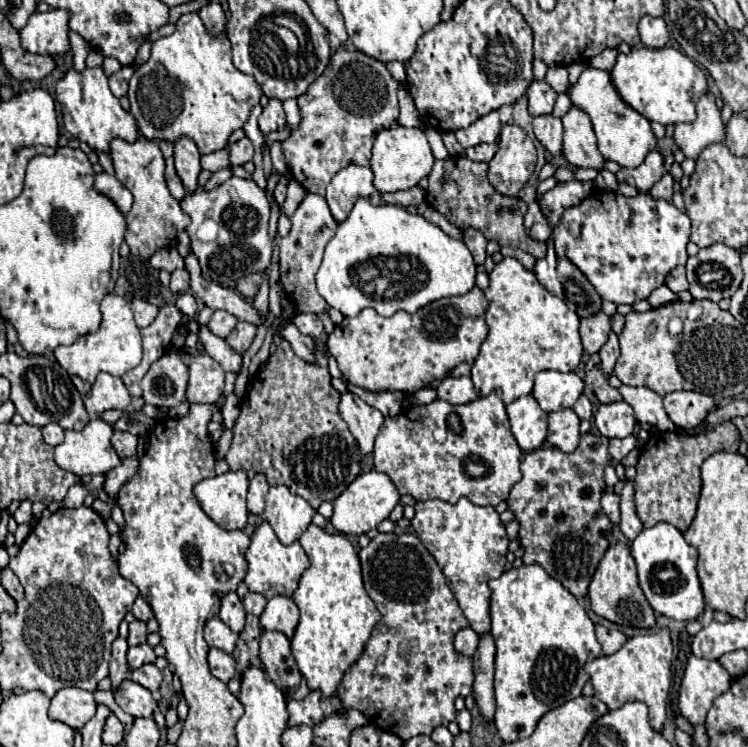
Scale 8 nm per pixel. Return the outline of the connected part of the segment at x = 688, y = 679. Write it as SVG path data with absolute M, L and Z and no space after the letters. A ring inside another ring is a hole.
M690 656L678 696L678 708L682 716L694 726L704 722L714 698L726 692L730 686L732 676L718 660Z

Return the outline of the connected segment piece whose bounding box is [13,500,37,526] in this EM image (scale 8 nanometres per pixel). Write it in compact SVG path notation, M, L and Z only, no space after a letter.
M25 500L22 501L18 510L13 514L14 519L18 524L28 523L31 526L36 524L36 520L31 519L32 517L32 502Z

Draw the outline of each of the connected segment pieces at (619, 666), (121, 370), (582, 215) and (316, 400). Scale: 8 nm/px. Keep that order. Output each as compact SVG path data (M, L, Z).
M660 628L652 634L640 634L628 638L628 642L612 656L598 656L588 662L584 670L590 674L590 682L596 690L596 698L602 700L610 710L620 708L628 700L640 700L650 708L650 724L654 730L662 730L666 720L666 700L670 692L670 664L672 664L672 640L670 630Z
M108 294L102 300L102 324L100 330L96 334L86 334L80 336L74 344L70 346L58 346L54 350L54 356L58 360L58 364L68 372L68 374L76 374L86 382L94 382L98 372L108 372L112 376L122 376L128 370L136 368L142 360L142 338L140 338L140 330L134 324L134 314L130 310L130 304L126 298L118 296L118 294Z
M614 192L588 196L578 206L568 208L560 224L552 232L556 254L572 260L584 272L584 276L590 280L590 284L596 288L602 300L610 300L614 304L634 304L638 300L646 300L652 290L662 286L670 270L686 264L688 238L690 238L690 218L686 212L678 210L672 202L662 198L652 198L650 194L638 194L634 198L626 198Z
M280 342L276 352L270 354L268 362L254 376L252 388L242 402L240 418L232 430L234 440L230 452L226 454L230 470L246 470L250 478L256 472L264 472L270 486L284 484L292 494L306 498L314 508L318 508L324 500L332 502L360 474L360 450L338 414L338 402L340 394L330 384L328 368L304 362L292 352L288 342Z

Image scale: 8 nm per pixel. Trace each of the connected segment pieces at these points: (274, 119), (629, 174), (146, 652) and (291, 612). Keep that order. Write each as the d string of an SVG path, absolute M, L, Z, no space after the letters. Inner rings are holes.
M270 98L268 106L264 106L260 118L258 118L258 126L262 130L262 134L270 134L272 130L284 126L286 118L284 118L284 108L282 102L278 98Z
M652 150L638 168L632 168L632 170L620 168L616 178L618 178L618 182L626 182L626 184L638 188L638 192L648 192L664 176L664 172L666 172L664 160L662 160L660 152Z
M138 644L138 646L132 646L128 648L128 664L132 670L148 664L148 662L156 662L156 654L152 650L152 646L148 644Z
M272 596L260 616L264 630L278 630L292 638L298 624L298 606L290 596Z

